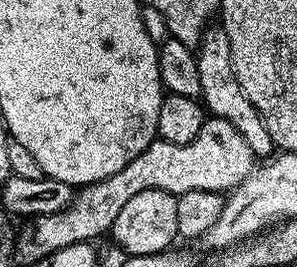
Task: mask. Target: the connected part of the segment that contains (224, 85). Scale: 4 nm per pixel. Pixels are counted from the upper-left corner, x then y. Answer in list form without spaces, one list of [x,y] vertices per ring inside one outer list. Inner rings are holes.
[[[220,25],[206,27],[201,35],[201,41],[195,48],[197,64],[199,65],[199,85],[201,86],[201,102],[208,114],[215,119],[226,119],[235,125],[239,137],[247,141],[255,157],[269,157],[274,154],[275,148],[271,133],[267,133],[267,125],[263,125],[263,117],[247,101],[247,93],[239,85],[235,77],[235,69],[231,61],[231,41],[227,41],[227,33]],[[265,155],[265,156],[261,156]]]

